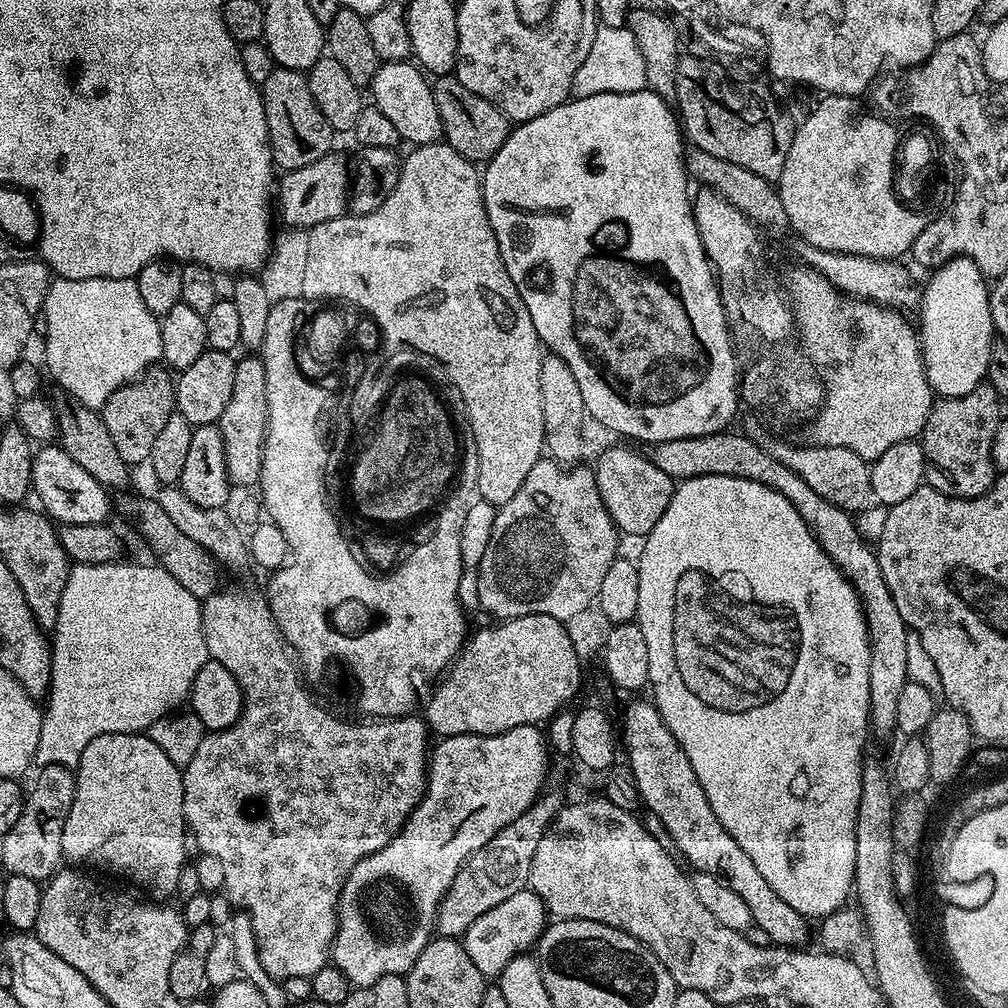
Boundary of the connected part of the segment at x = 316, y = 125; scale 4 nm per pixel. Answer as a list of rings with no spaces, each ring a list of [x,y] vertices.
[[[276,67],[270,78],[266,78],[262,86],[262,95],[268,137],[272,143],[272,163],[277,169],[291,170],[310,166],[310,162],[318,162],[318,158],[333,151],[332,127],[328,125],[326,118],[322,118],[322,110],[318,110],[318,102],[314,102],[314,94],[310,94],[305,73]]]

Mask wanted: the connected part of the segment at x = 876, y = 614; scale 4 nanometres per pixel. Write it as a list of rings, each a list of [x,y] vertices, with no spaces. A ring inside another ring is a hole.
[[[725,430],[698,438],[674,438],[670,442],[649,444],[646,455],[650,462],[654,462],[654,466],[658,466],[658,470],[662,470],[662,474],[666,474],[674,482],[699,476],[746,478],[750,482],[770,486],[770,490],[778,490],[778,494],[782,494],[782,498],[786,498],[786,502],[790,502],[790,506],[798,510],[802,522],[808,524],[808,529],[814,534],[818,546],[822,546],[822,550],[836,563],[838,570],[858,594],[864,611],[870,642],[868,723],[871,735],[876,737],[895,733],[898,722],[898,698],[902,695],[902,686],[910,682],[906,674],[906,634],[910,629],[902,614],[898,614],[894,598],[890,598],[890,590],[886,586],[886,578],[882,578],[882,570],[878,566],[873,545],[856,529],[856,521],[851,511],[839,508],[834,502],[822,498],[789,467],[782,466],[776,459],[771,459],[764,451],[758,450],[754,441],[739,431],[732,431]]]

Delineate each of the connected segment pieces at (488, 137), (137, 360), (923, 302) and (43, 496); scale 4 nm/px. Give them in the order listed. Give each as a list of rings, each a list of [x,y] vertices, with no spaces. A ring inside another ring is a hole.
[[[456,75],[438,76],[431,81],[434,94],[434,106],[438,106],[438,118],[442,118],[443,139],[458,154],[473,162],[487,162],[506,142],[510,131],[508,117],[498,110],[486,98],[478,98],[478,94],[470,94]]]
[[[82,278],[81,280],[62,280],[53,279],[48,293],[44,299],[42,309],[42,328],[44,324],[44,360],[48,363],[48,372],[54,379],[60,383],[59,387],[63,391],[72,395],[75,400],[82,402],[87,408],[93,410],[103,409],[104,404],[122,385],[128,384],[131,380],[137,380],[143,376],[149,368],[159,365],[162,360],[162,330],[160,329],[160,320],[142,302],[142,294],[138,292],[138,286],[135,279],[126,278]]]
[[[956,257],[946,262],[941,268],[931,273],[928,285],[919,293],[918,311],[920,310],[920,324],[918,335],[920,338],[920,353],[924,355],[924,369],[926,378],[930,382],[933,393],[937,397],[961,396],[970,394],[970,390],[985,383],[987,364],[990,362],[992,345],[994,343],[994,329],[990,314],[989,281],[974,266],[974,262],[964,257]]]
[[[48,444],[41,448],[32,461],[32,486],[47,515],[60,526],[105,523],[109,519],[108,511],[114,508],[113,501],[112,504],[108,501],[109,489],[90,478],[90,474],[86,474],[86,470],[82,470],[82,466],[78,466],[78,462],[74,462],[63,448]]]

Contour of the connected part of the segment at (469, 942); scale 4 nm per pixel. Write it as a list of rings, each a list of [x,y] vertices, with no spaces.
[[[525,890],[506,898],[506,902],[498,902],[498,906],[494,906],[494,910],[486,910],[482,918],[474,918],[474,922],[470,922],[464,931],[462,943],[466,954],[470,954],[470,962],[474,962],[486,978],[496,978],[512,959],[527,953],[539,941],[545,927],[546,913],[542,898]]]

